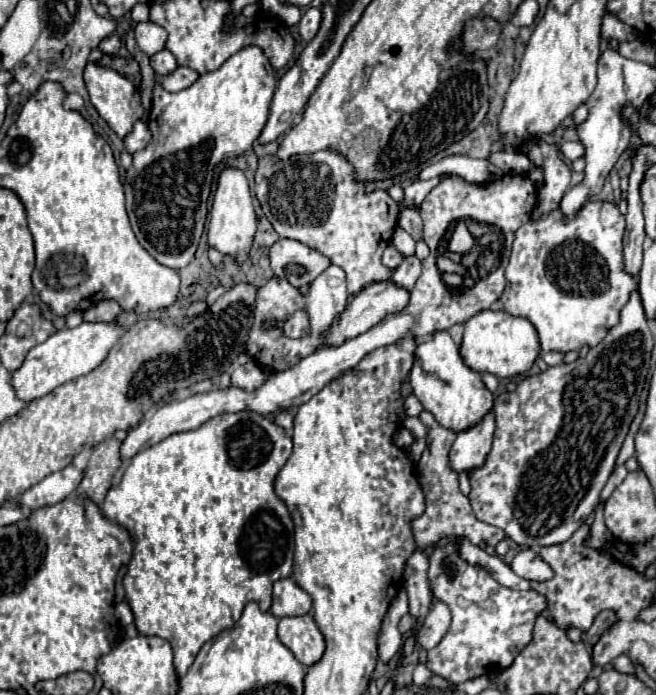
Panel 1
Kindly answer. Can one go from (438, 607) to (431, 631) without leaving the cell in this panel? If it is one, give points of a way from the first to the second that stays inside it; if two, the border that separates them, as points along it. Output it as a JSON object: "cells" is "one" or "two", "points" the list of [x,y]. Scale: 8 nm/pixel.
{"cells":"one","points":[[435,620]]}

